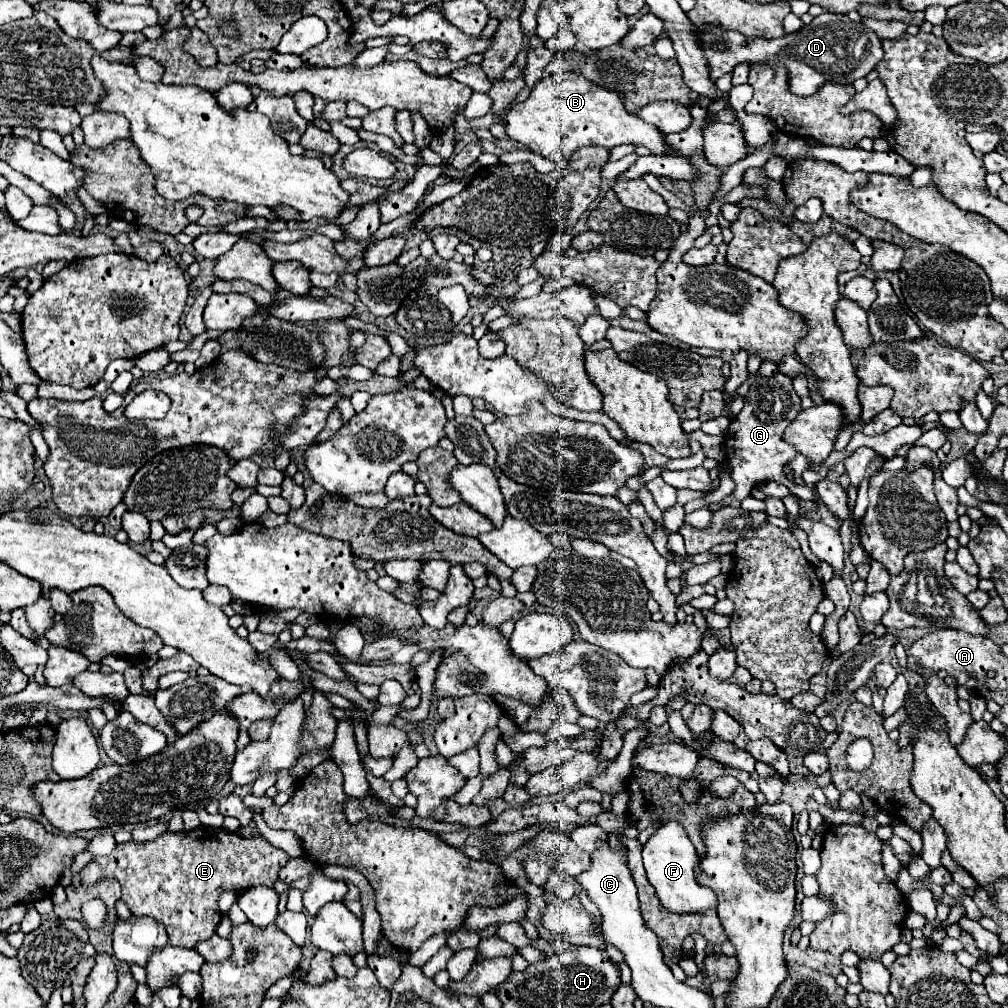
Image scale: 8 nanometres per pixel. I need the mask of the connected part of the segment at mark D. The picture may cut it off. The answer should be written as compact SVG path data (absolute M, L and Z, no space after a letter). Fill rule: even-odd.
M824 12L816 16L808 26L802 26L798 32L786 34L782 38L752 38L740 32L732 32L720 26L700 26L698 28L700 48L708 60L712 82L720 76L730 74L734 66L748 62L748 64L784 64L788 70L788 86L792 94L810 96L816 94L826 82L836 84L852 84L856 78L864 78L882 58L882 42L880 38L860 22L852 22L848 16ZM852 44L862 44L864 56L854 58Z

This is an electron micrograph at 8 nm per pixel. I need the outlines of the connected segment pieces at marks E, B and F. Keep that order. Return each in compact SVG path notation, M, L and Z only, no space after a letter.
M200 826L198 830L192 830L192 832L178 832L178 834L166 832L150 842L130 840L124 844L116 844L112 854L98 856L90 864L86 864L86 868L80 872L80 880L82 880L82 886L88 886L88 888L96 886L98 880L104 880L104 878L118 880L122 886L122 902L130 908L130 912L136 918L142 918L142 916L156 918L160 924L166 926L172 946L194 948L198 942L208 940L216 932L216 926L222 918L218 908L218 898L222 892L232 890L240 894L260 884L274 886L274 882L278 880L280 868L284 868L288 860L290 856L284 850L272 846L264 836L242 838L224 828Z
M576 72L548 74L542 78L524 102L514 104L508 110L506 134L548 160L572 156L572 152L584 146L602 146L610 150L618 144L646 146L652 154L678 156L678 152L666 144L664 134L658 128L652 128L652 124L626 112L624 96L620 92L600 88Z
M666 822L660 826L650 840L642 848L644 868L648 874L650 884L656 888L656 894L664 908L676 914L688 914L688 912L706 912L708 908L716 908L716 894L710 888L704 888L696 880L696 870L700 866L700 856L696 854L694 844L686 836L682 824L678 822Z

